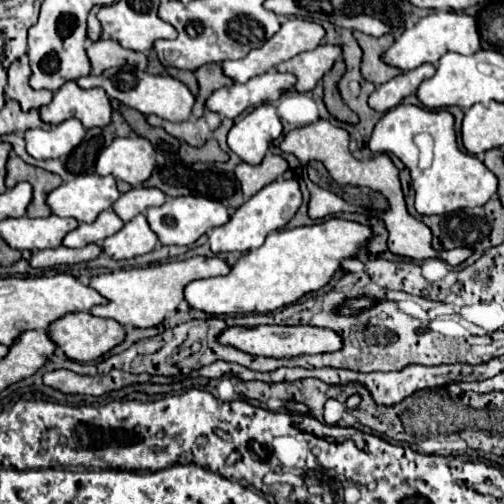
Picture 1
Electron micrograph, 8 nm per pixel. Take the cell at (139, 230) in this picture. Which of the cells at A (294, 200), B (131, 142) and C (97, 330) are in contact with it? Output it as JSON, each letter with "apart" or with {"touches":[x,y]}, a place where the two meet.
{"A":"apart","B":"apart","C":"apart"}

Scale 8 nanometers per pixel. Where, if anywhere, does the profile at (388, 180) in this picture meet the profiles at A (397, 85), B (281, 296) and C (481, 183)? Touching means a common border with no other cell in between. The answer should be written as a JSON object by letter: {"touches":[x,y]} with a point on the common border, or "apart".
{"A":"apart","B":{"touches":[326,217]},"C":{"touches":[382,152]}}

